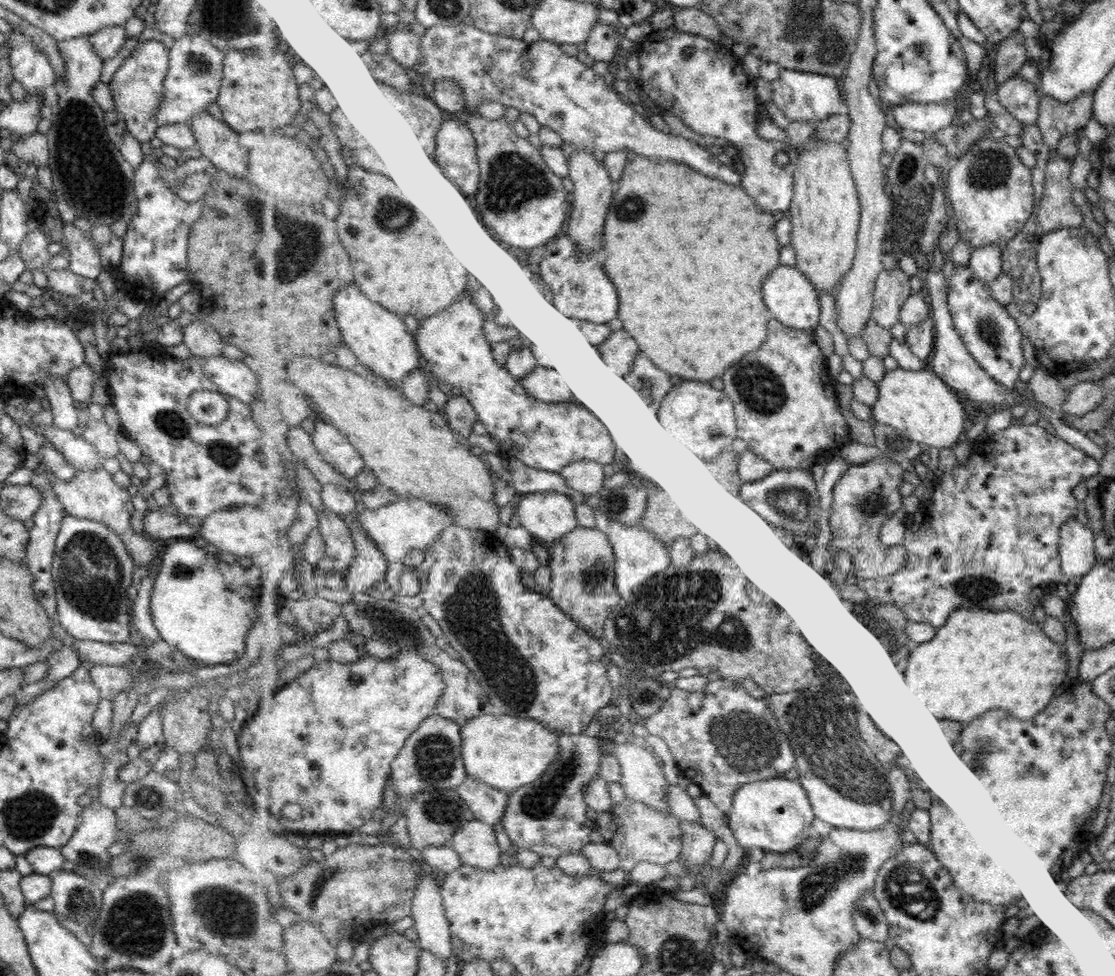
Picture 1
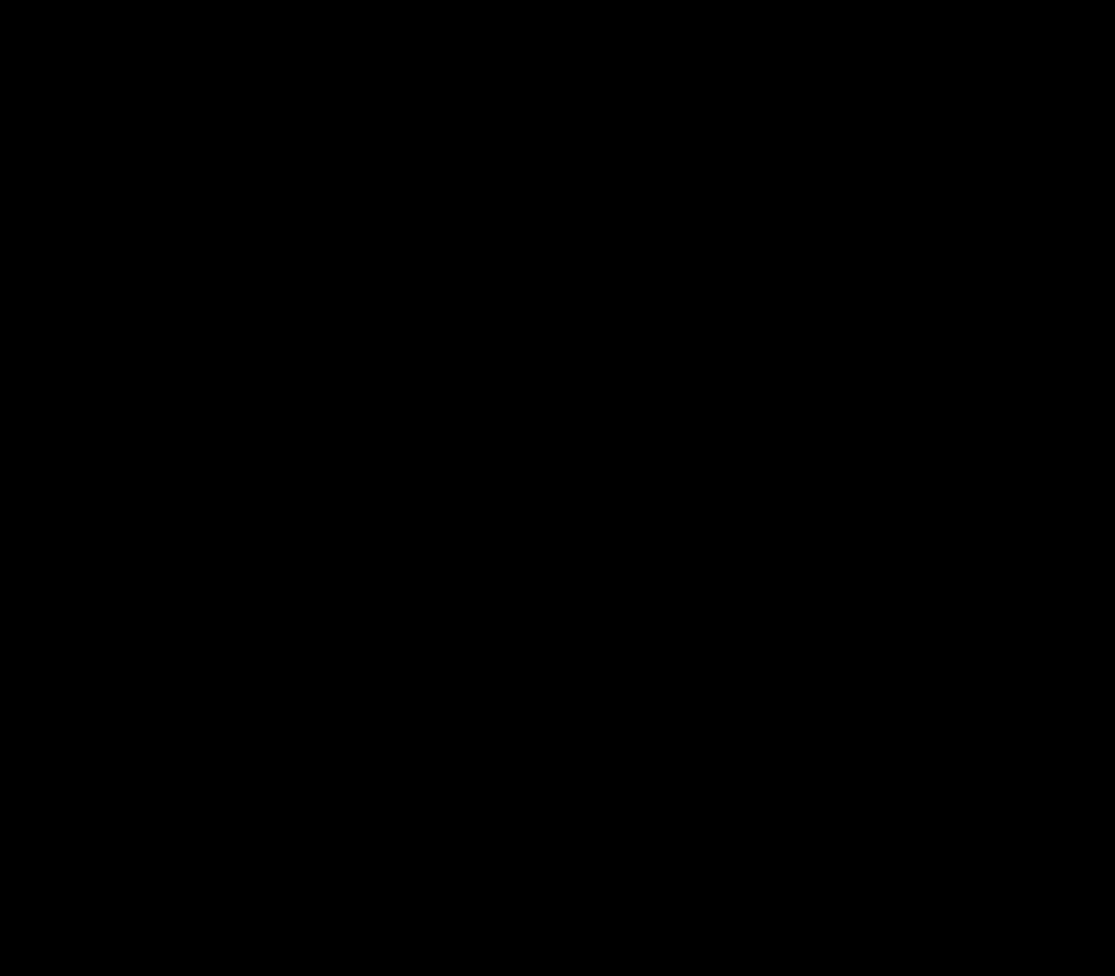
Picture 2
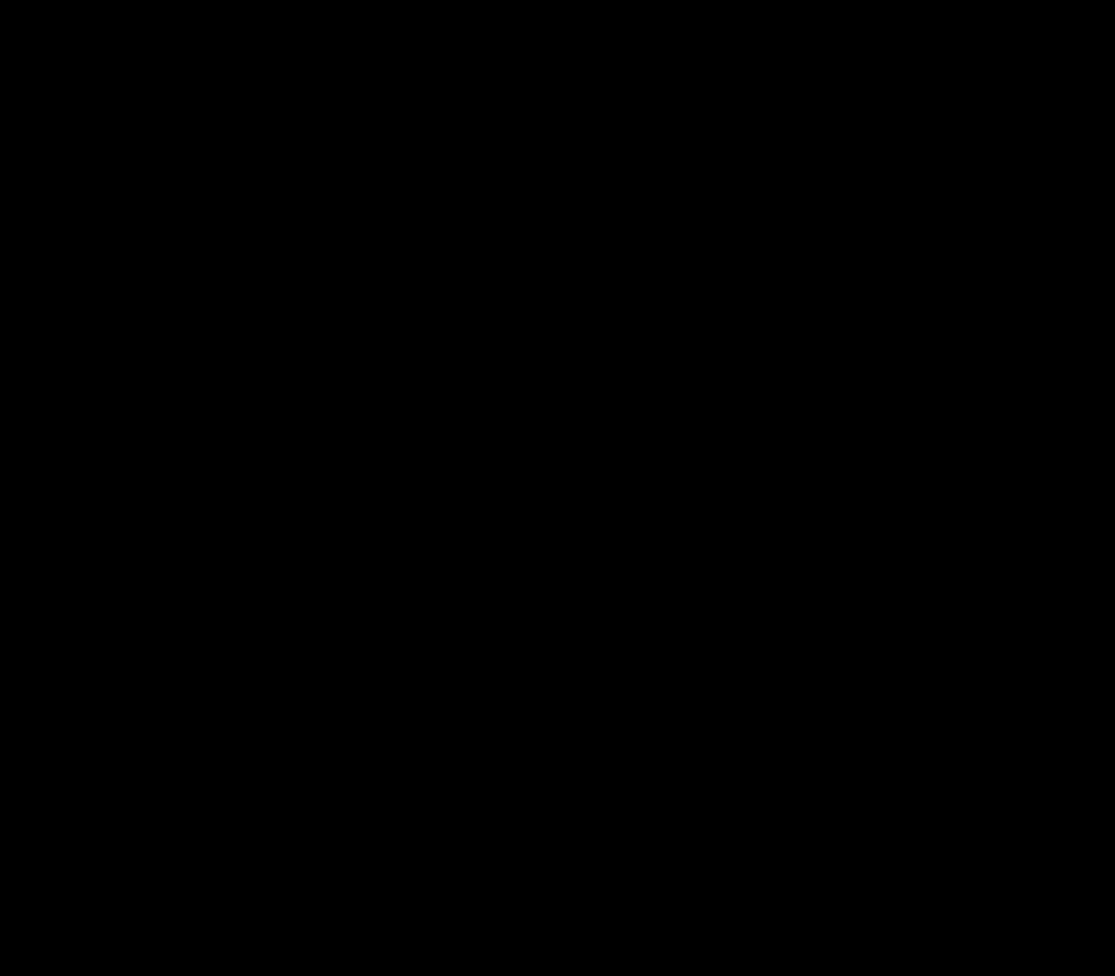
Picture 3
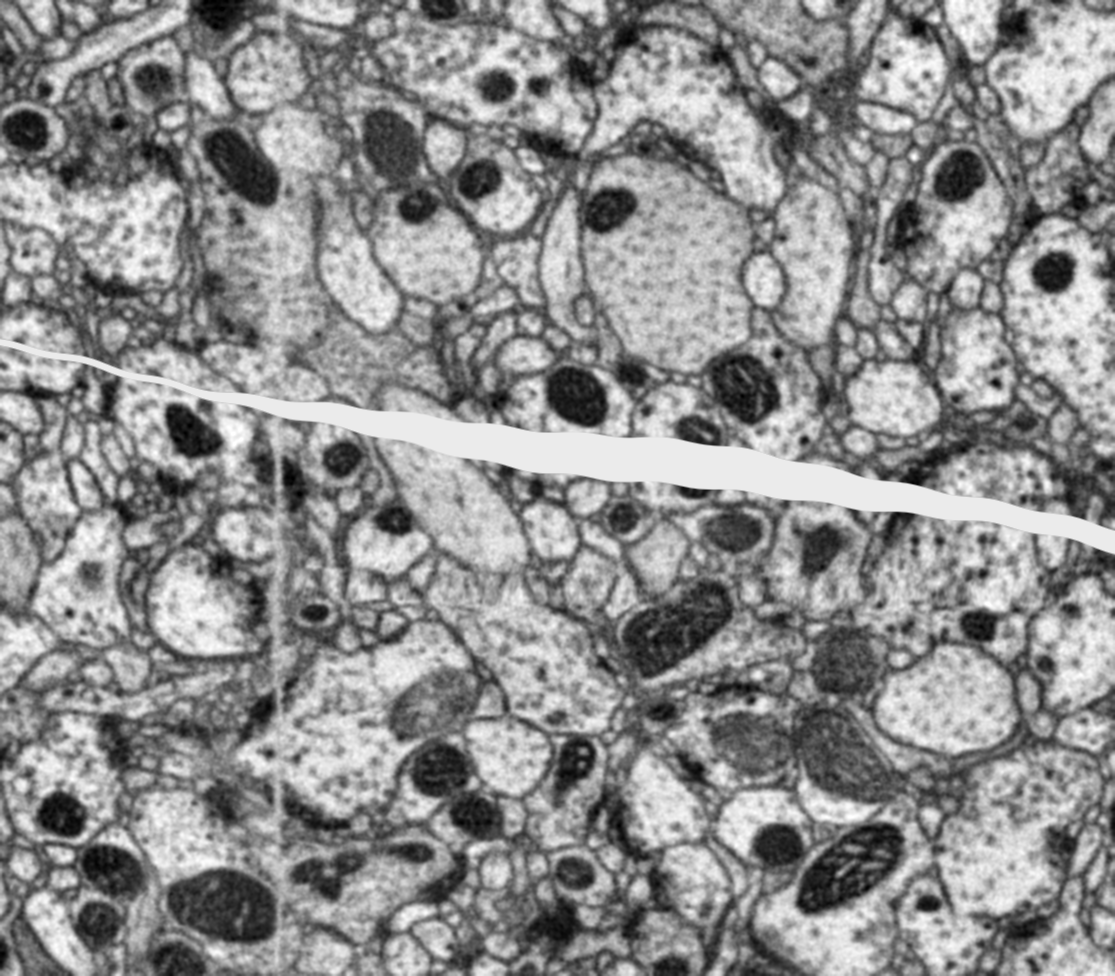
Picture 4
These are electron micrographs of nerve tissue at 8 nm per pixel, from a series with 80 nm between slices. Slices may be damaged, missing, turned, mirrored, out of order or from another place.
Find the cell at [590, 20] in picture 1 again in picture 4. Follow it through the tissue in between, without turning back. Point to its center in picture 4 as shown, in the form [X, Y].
[531, 12]

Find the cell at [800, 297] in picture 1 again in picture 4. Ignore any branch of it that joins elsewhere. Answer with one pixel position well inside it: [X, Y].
[766, 282]

